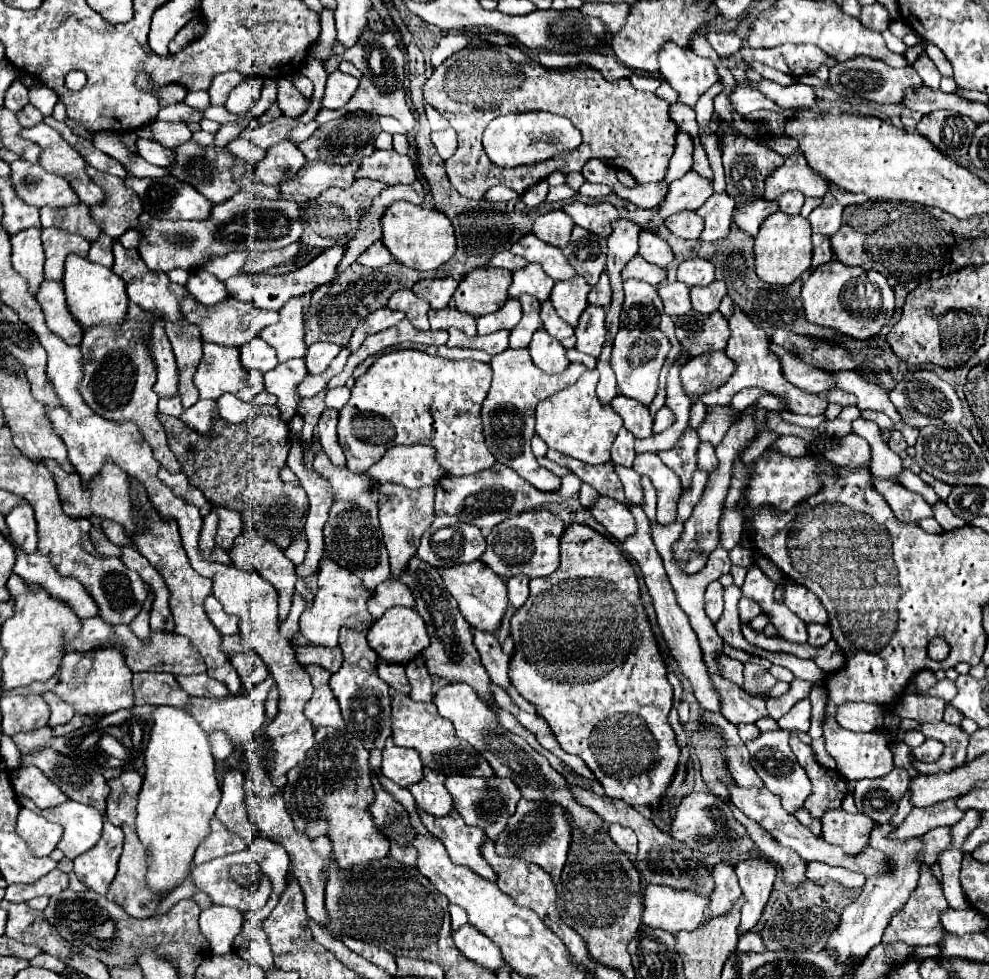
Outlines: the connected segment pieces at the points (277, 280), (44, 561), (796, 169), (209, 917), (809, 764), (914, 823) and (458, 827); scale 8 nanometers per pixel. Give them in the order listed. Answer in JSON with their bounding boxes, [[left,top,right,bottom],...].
[[226,245,344,311],[14,549,98,617],[766,155,828,199],[200,905,242,953],[790,735,846,819],[892,799,964,839],[418,809,498,881]]

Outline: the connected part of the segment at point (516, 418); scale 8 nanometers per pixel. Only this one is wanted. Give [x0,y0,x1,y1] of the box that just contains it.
[482,349,586,493]

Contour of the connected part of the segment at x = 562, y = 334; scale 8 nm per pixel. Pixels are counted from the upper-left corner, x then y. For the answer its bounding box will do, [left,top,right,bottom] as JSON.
[542,303,574,341]

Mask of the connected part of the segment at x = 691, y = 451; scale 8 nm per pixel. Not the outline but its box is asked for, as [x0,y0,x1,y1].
[660,427,700,493]

